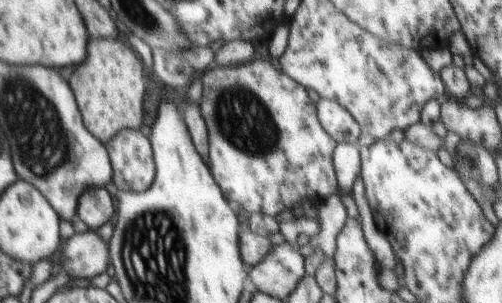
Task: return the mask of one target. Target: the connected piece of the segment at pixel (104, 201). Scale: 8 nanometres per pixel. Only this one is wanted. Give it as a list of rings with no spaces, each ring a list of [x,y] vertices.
[[[94,187],[82,197],[79,216],[91,230],[101,229],[114,221],[117,210],[112,198],[106,187]]]

